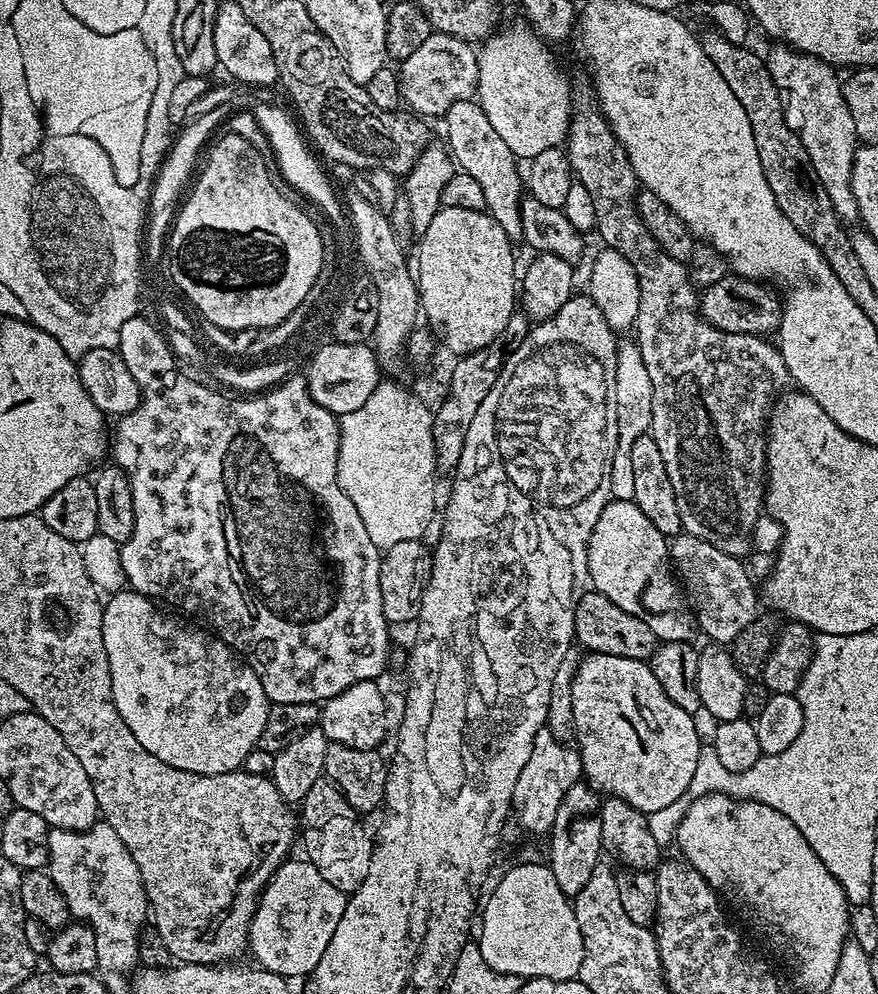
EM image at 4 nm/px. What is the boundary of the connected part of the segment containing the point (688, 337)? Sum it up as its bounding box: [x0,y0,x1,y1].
[566,110,778,558]

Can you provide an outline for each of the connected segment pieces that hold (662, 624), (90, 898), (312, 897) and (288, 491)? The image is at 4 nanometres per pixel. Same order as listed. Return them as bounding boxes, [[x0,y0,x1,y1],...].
[[586,499,697,644],[48,822,150,972],[248,858,348,978],[110,314,390,705]]

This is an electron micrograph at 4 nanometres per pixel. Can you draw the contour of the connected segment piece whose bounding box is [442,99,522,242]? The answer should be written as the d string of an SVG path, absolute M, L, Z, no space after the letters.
M475 99L454 102L442 117L442 123L448 127L446 147L459 171L476 179L478 186L482 186L482 195L486 197L488 215L498 222L498 226L502 226L509 240L519 241L522 237L522 168L518 157L512 153L510 146L506 146L506 142L502 142L494 126L490 126L490 118L486 118L482 106Z

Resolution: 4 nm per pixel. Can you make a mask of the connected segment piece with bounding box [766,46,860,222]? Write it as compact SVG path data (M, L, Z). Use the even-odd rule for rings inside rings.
M772 47L776 48L770 49L766 55L766 65L782 98L786 126L790 126L790 130L794 130L802 142L814 174L818 174L818 182L822 182L826 194L830 194L830 202L840 220L859 221L860 211L852 189L852 163L856 157L858 141L854 118L850 118L850 110L842 91L841 77L836 77L837 69L825 60L807 56L795 48Z

